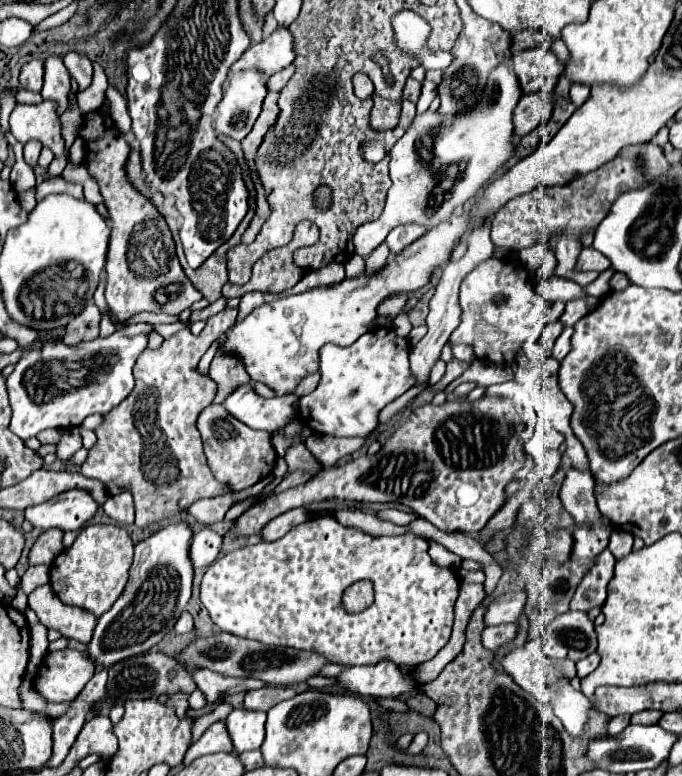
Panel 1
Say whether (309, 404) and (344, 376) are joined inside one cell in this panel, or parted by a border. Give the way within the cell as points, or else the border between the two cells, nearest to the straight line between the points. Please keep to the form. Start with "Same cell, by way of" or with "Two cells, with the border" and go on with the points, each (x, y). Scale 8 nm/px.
Same cell, by way of (326, 387)

